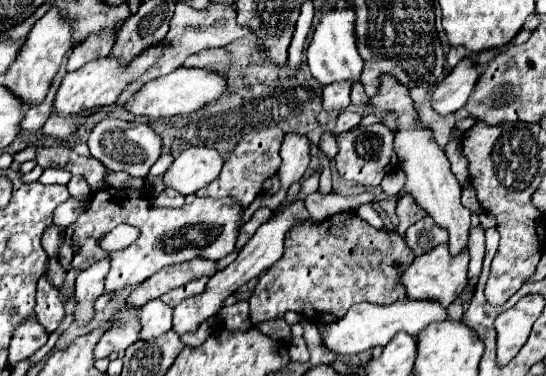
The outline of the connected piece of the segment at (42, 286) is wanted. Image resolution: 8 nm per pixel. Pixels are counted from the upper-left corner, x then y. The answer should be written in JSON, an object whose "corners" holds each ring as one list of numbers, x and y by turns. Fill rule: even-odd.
{"corners":[[42,276,38,280,36,316,38,316,38,322,48,332,54,332,58,328,58,322,64,318,64,308,62,308,62,300,60,300,60,288,56,288,48,280,48,276]]}

